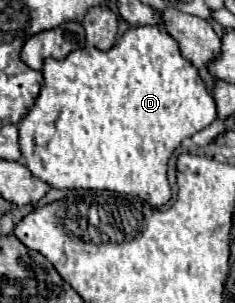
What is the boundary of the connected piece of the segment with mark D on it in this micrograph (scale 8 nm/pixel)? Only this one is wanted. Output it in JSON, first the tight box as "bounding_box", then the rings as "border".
{"bounding_box":[19,25,217,207],"border":[[[143,25],[143,27],[129,27],[119,39],[117,43],[109,49],[109,51],[99,51],[99,49],[77,49],[73,53],[69,53],[63,61],[57,59],[45,59],[43,65],[43,87],[39,91],[39,95],[35,97],[33,105],[29,107],[27,115],[21,119],[19,123],[19,149],[21,155],[25,159],[27,169],[39,177],[41,181],[45,181],[47,185],[55,187],[55,189],[93,189],[93,191],[117,191],[117,193],[129,193],[129,195],[137,195],[139,199],[147,201],[153,207],[161,207],[171,199],[171,189],[167,183],[167,161],[173,155],[173,151],[181,145],[181,141],[185,137],[195,135],[197,131],[205,129],[207,125],[211,125],[217,119],[217,111],[215,111],[215,101],[211,97],[211,93],[207,91],[205,83],[201,81],[201,75],[197,73],[197,69],[193,67],[191,61],[187,61],[181,53],[179,47],[175,43],[175,39],[161,27],[157,25]]]}

